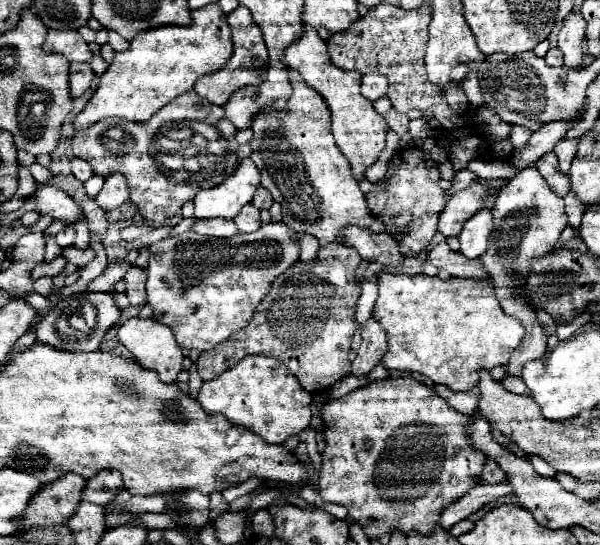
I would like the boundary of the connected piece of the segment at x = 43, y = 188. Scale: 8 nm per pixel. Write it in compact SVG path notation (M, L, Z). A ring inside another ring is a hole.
M35 182L35 194L33 196L35 196L35 210L39 214L49 214L55 220L63 220L69 226L81 216L81 210L71 200L71 196L59 188L51 186L51 184Z

